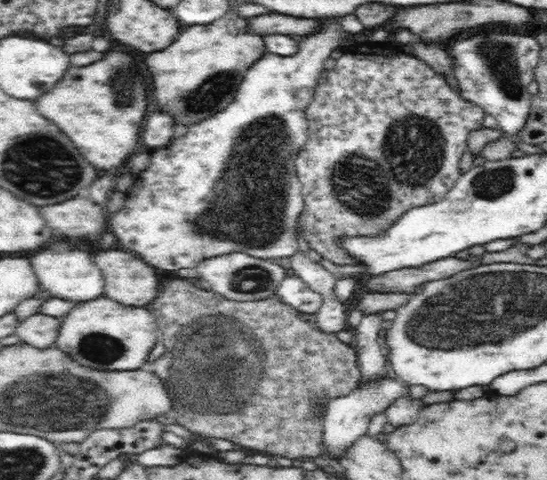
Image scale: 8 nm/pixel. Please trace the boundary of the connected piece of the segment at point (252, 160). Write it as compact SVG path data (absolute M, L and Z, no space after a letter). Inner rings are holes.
M319 16L313 22L313 29L302 35L298 50L290 56L264 54L244 73L238 94L228 110L190 128L180 140L170 144L170 148L150 156L150 166L140 174L128 194L126 208L112 218L112 230L120 246L170 274L182 268L197 268L202 261L229 252L245 252L273 261L300 252L294 234L296 220L288 216L288 202L284 202L286 196L290 196L286 182L292 176L292 156L296 156L306 142L305 108L326 71L324 62L332 58L334 50L343 47L347 33L342 17Z

